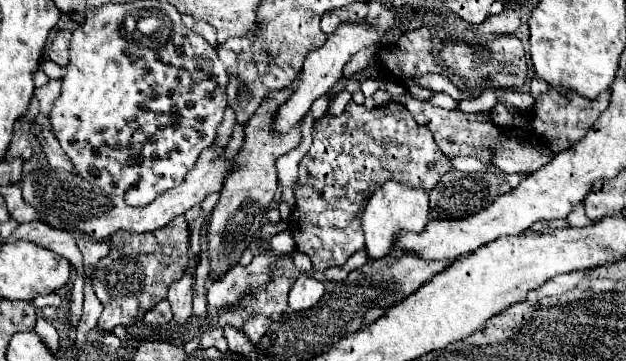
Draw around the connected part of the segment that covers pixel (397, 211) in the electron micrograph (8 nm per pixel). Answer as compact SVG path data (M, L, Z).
M386 181L386 183L378 185L374 189L374 193L370 195L370 199L362 211L362 217L360 217L362 231L366 237L366 251L368 251L370 259L382 259L384 255L388 255L396 241L396 235L402 229L422 231L428 221L428 215L430 215L428 191L414 189L414 187L396 183L396 181Z

